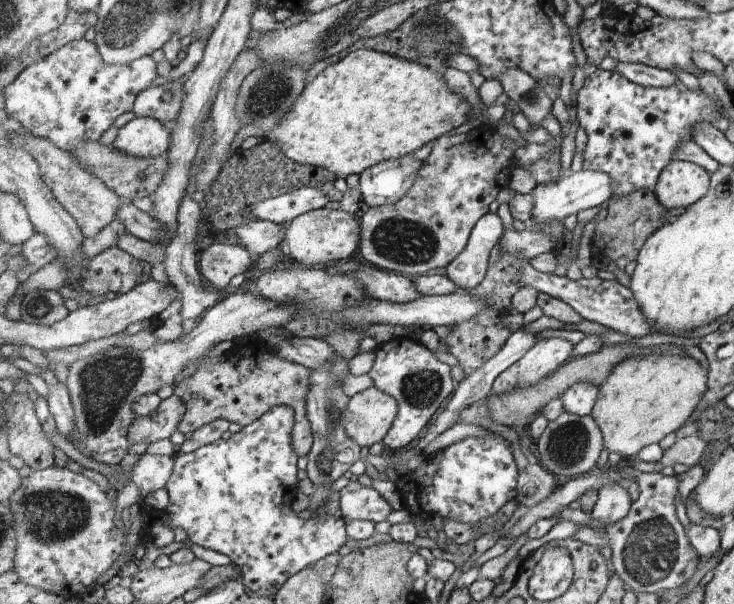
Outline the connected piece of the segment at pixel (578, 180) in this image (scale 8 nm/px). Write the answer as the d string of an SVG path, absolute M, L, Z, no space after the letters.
M566 170L563 177L556 183L538 184L531 192L535 198L535 210L532 220L535 222L551 222L551 220L565 220L571 214L579 214L587 208L597 208L603 202L609 202L613 196L613 180L605 172L587 170L578 172Z

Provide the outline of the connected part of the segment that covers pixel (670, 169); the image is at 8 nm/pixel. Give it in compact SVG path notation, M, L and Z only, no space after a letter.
M674 160L661 172L653 189L668 210L687 209L709 192L710 178L710 172L700 164Z

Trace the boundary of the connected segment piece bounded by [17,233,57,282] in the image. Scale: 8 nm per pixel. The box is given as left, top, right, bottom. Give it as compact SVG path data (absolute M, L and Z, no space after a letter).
M35 233L25 243L23 258L26 263L23 268L17 270L20 282L27 280L35 272L54 262L57 258L57 250L45 234Z

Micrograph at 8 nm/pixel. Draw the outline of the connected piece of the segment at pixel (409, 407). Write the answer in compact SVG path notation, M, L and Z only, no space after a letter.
M397 337L392 341L379 344L376 348L377 358L369 374L379 390L395 396L399 402L399 416L393 423L393 428L385 437L384 443L395 453L409 446L425 426L433 414L444 407L456 391L451 366L444 364L420 341L407 337Z

